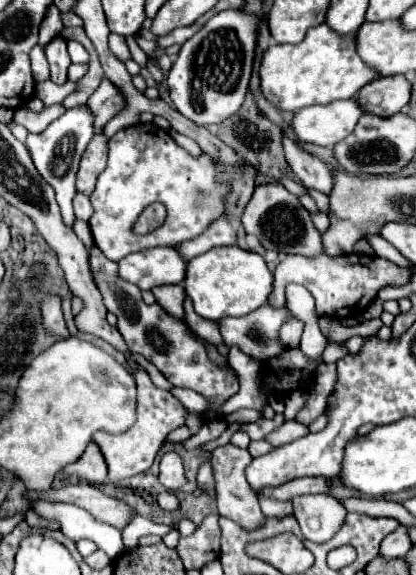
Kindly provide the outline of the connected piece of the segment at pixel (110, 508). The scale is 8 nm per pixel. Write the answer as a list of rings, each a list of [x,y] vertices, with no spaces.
[[[66,484],[58,490],[48,490],[48,492],[28,492],[28,498],[38,498],[44,496],[50,502],[70,502],[76,504],[84,510],[88,510],[94,518],[124,530],[124,526],[136,516],[136,510],[132,506],[128,506],[126,502],[112,498],[108,494],[104,494],[100,488],[88,486],[88,484]]]

